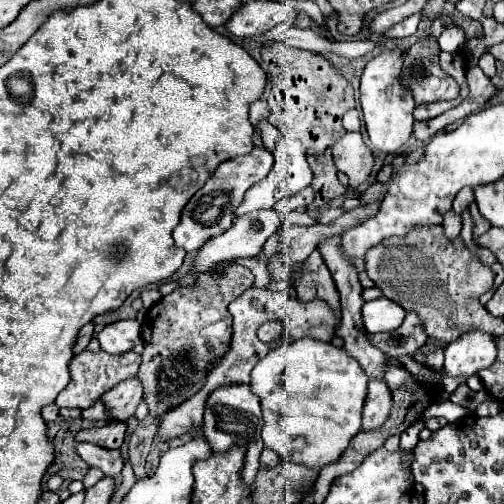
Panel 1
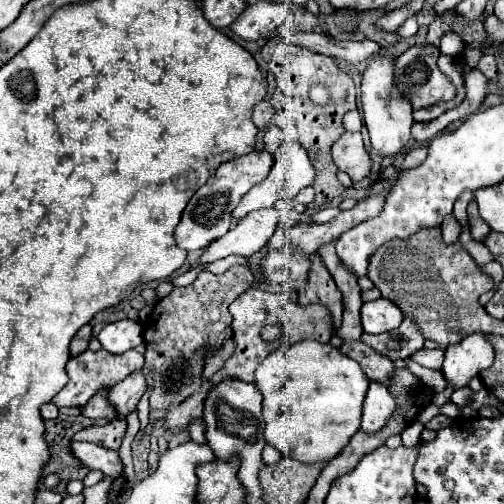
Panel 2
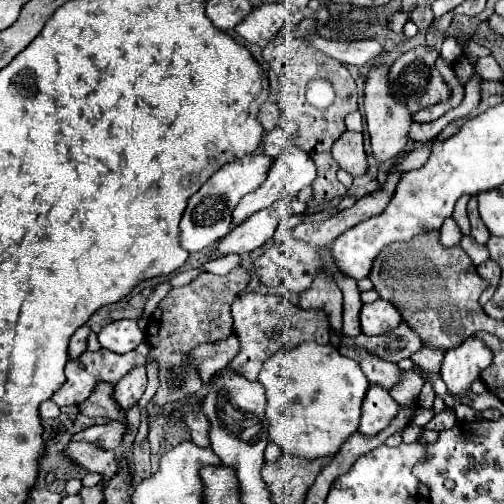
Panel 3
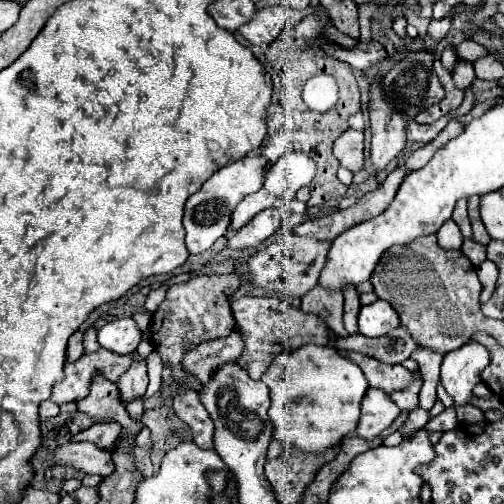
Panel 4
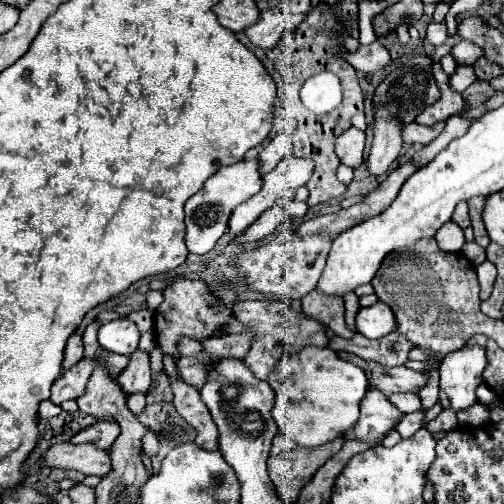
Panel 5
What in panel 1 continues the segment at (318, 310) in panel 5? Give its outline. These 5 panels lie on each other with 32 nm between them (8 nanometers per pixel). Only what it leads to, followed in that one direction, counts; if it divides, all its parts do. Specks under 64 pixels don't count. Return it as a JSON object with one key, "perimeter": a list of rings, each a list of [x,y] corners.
{"perimeter":[[[318,248],[308,256],[308,260],[302,264],[300,276],[294,280],[294,288],[298,292],[300,302],[310,302],[316,296],[332,306],[336,316],[340,316],[340,294],[334,286],[334,280],[330,276],[330,270],[326,268]]]}

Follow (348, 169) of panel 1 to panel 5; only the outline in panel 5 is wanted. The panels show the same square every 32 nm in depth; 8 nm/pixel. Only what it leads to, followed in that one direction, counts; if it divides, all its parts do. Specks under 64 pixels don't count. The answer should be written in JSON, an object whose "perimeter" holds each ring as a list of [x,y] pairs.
{"perimeter":[[[350,128],[336,140],[336,156],[340,162],[352,170],[360,168],[364,162],[364,132]]]}

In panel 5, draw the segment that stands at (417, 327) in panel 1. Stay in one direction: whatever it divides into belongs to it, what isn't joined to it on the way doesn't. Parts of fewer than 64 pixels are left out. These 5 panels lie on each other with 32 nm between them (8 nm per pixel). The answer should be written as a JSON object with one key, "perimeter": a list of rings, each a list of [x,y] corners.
{"perimeter":[[[390,332],[384,338],[370,340],[362,334],[354,334],[352,340],[344,340],[334,336],[328,344],[332,350],[346,350],[362,356],[364,360],[374,360],[382,366],[402,366],[408,360],[408,352],[414,348],[412,342],[406,340],[406,336],[400,336],[400,332]]]}

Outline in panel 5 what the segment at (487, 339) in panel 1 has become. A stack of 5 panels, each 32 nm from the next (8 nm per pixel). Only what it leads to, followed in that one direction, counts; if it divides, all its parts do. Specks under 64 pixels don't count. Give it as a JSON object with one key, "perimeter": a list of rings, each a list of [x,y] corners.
{"perimeter":[[[464,346],[444,356],[440,364],[440,388],[448,394],[456,412],[476,404],[474,390],[482,382],[484,368],[486,352],[480,346]]]}

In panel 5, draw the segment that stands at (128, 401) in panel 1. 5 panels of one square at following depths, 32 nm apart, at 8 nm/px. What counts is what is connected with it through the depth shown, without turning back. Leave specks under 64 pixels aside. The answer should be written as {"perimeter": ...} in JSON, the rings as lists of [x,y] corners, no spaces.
{"perimeter":[[[140,350],[130,354],[130,364],[118,376],[118,382],[120,382],[120,388],[126,396],[136,394],[136,392],[146,394],[146,390],[150,386],[150,360],[148,360],[148,354],[140,352]]]}

